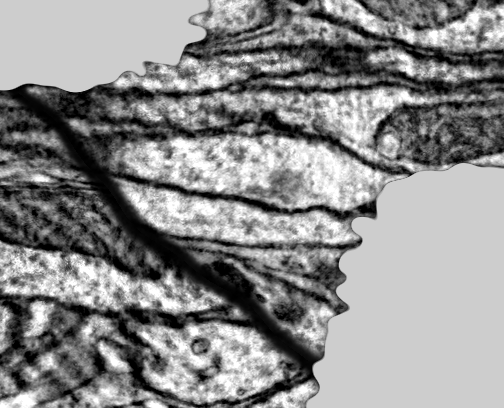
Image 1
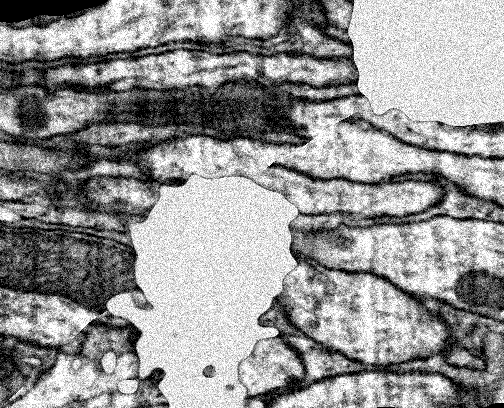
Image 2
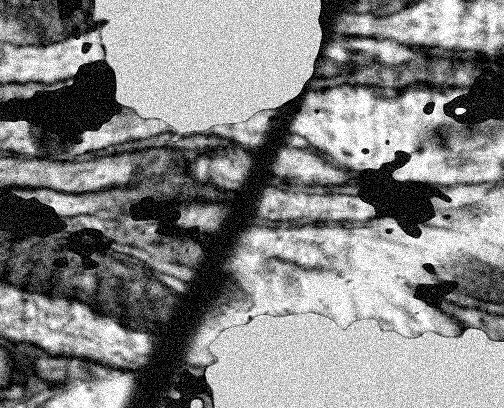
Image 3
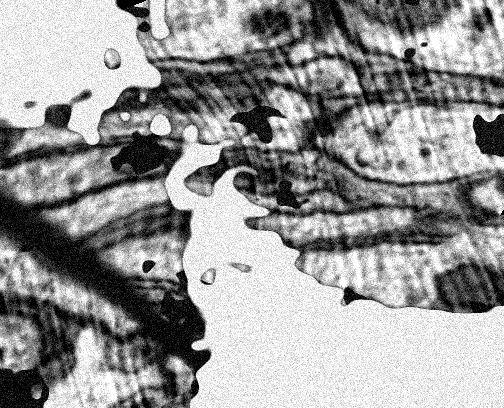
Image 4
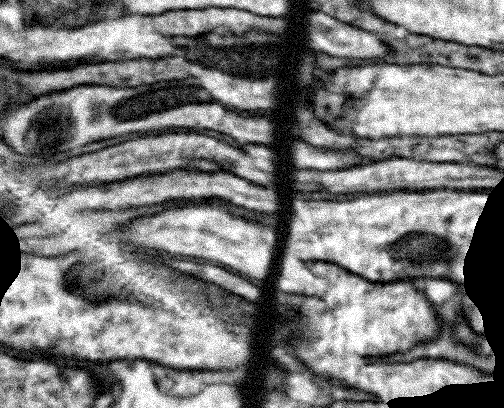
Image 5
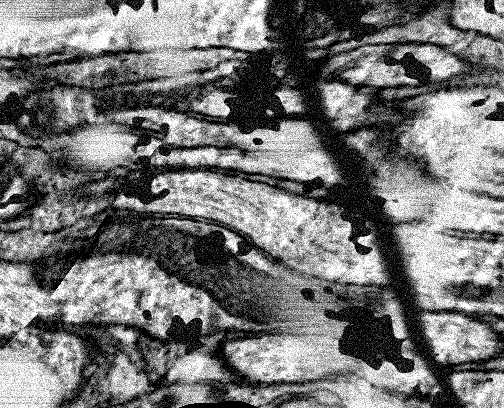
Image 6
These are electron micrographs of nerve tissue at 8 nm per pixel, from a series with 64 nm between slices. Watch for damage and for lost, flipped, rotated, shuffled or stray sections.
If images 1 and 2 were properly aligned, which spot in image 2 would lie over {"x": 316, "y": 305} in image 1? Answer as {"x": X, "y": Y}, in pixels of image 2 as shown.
{"x": 348, "y": 271}

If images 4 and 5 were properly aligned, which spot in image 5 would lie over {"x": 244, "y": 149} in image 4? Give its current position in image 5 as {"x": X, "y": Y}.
{"x": 264, "y": 111}

